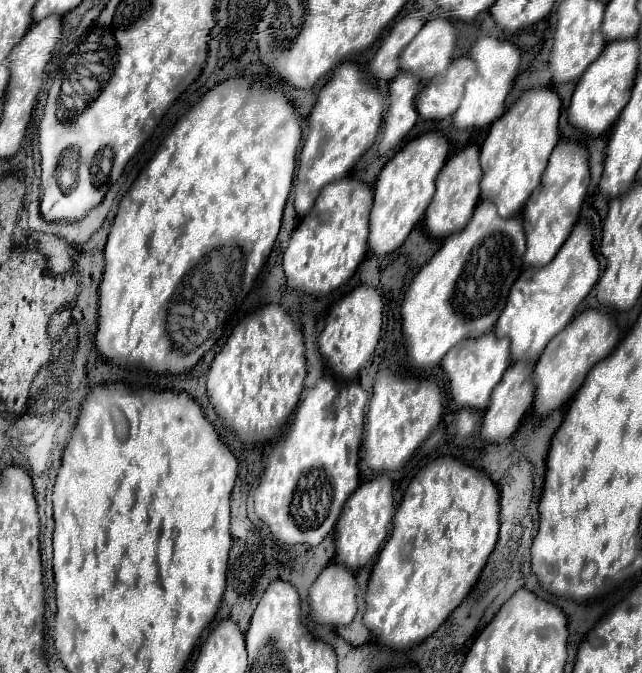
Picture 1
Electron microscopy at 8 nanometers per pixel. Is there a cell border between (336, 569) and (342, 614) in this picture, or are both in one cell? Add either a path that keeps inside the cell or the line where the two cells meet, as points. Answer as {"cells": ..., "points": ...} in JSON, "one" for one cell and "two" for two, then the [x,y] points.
{"cells":"one","points":[[338,613]]}

